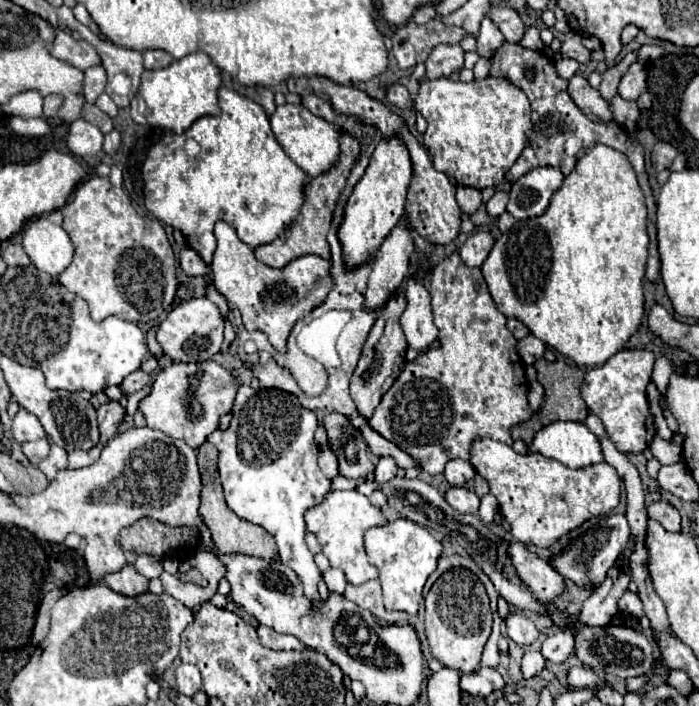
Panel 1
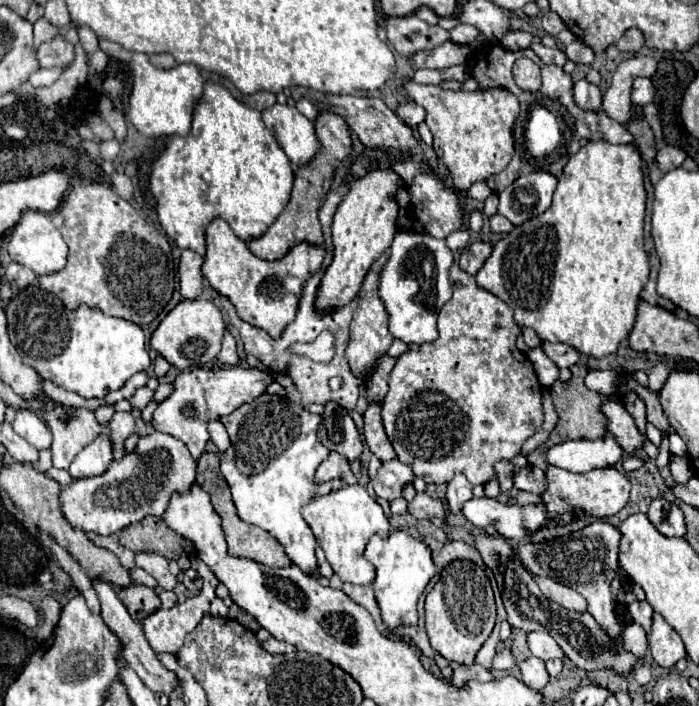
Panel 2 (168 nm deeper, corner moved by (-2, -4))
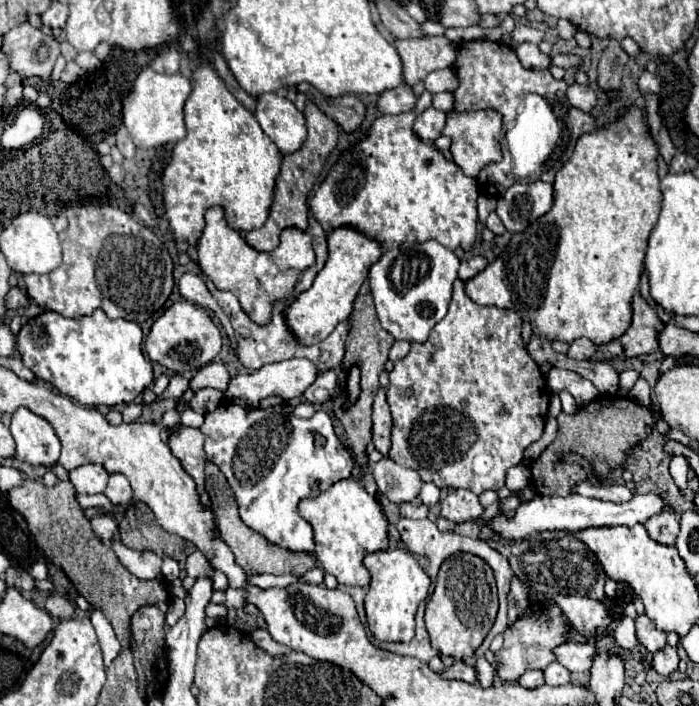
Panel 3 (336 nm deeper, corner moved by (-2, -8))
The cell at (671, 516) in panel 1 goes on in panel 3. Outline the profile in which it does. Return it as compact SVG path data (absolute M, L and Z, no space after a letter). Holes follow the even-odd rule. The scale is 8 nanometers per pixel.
M663 510L659 514L653 514L645 522L645 528L653 540L673 546L679 534L679 516L673 510Z

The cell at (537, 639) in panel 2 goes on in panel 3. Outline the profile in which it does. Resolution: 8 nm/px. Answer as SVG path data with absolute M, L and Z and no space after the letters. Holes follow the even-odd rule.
M561 644L553 648L553 654L559 664L563 664L569 672L587 672L595 658L593 644Z

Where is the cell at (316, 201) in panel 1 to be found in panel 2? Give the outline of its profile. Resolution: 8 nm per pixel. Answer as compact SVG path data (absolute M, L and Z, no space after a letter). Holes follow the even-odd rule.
M319 112L319 116L315 118L315 134L317 134L321 148L309 164L299 166L295 170L295 182L293 182L293 192L291 192L289 204L277 216L275 224L271 224L267 228L267 232L263 236L247 242L249 250L259 258L279 260L289 252L291 246L295 246L297 242L303 242L303 240L307 240L311 244L323 244L323 234L321 234L321 224L319 224L317 212L319 212L319 206L321 206L325 194L329 192L335 168L339 166L341 158L347 158L351 154L351 134L349 134L349 126L345 124L345 120L341 116L335 116L333 112Z

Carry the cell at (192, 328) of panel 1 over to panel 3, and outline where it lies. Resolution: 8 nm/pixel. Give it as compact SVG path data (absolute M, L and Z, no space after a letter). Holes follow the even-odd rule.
M181 300L181 302L175 302L153 324L153 328L145 340L145 350L153 362L165 366L167 370L171 370L175 374L199 370L221 352L221 332L201 306L197 306L189 300Z

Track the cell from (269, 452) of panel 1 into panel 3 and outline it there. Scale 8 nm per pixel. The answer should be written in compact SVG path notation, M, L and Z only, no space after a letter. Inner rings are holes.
M223 402L213 412L205 414L201 432L205 434L207 460L215 462L225 474L237 498L241 520L277 546L291 552L313 554L313 528L299 516L297 504L303 498L327 492L335 482L349 478L353 470L353 456L335 436L327 412L319 410L311 418L297 418L291 404L275 408L241 408ZM315 434L325 438L325 446L317 448L313 444ZM313 482L319 482L317 490L311 488Z

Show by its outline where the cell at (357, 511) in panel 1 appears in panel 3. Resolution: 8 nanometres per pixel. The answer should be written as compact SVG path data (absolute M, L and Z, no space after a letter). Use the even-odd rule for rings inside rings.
M347 478L347 480L335 482L327 492L323 492L315 498L301 500L299 502L299 514L313 526L315 554L317 554L317 560L321 562L321 566L325 568L325 572L333 574L341 586L363 586L363 588L367 588L371 582L371 574L363 566L363 556L369 552L377 552L377 550L387 548L389 522L387 522L385 510L379 504L379 500L375 500L371 494L367 494L367 490L363 488L363 484L359 480Z

